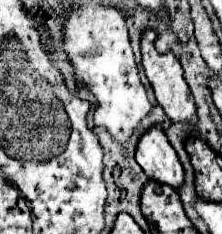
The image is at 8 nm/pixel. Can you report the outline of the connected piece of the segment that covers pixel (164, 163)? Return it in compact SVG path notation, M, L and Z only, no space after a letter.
M160 125L150 127L138 139L136 161L152 181L170 185L174 189L184 181L184 169Z

